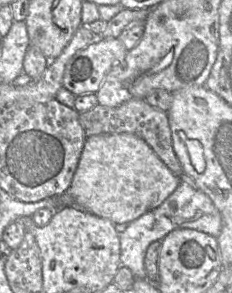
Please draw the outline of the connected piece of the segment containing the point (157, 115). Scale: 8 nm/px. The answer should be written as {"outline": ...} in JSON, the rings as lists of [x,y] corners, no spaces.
{"outline":[[[130,99],[116,107],[97,104],[90,110],[80,113],[79,122],[86,137],[104,133],[134,134],[143,139],[175,175],[179,177],[182,172],[182,167],[173,149],[167,112],[154,108],[145,99]]]}

